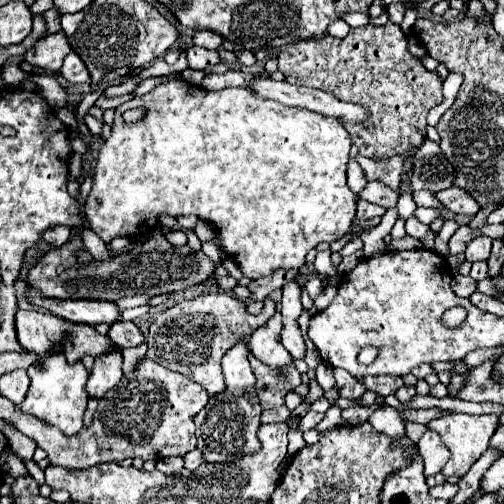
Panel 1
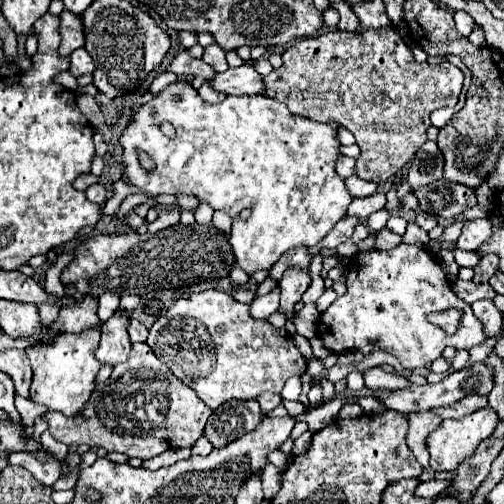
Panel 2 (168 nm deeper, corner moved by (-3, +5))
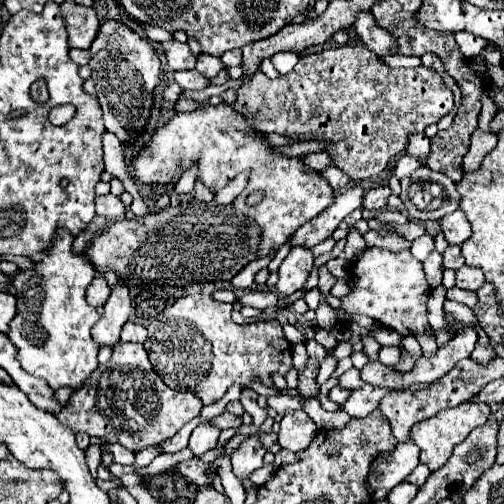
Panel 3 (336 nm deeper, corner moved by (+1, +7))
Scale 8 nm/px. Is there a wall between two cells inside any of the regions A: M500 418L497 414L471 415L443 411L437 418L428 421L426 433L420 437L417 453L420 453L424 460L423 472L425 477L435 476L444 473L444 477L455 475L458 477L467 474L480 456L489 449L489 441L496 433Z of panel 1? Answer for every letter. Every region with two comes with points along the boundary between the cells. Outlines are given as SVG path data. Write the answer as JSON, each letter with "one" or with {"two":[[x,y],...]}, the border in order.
{"A":{"two":[[426,429],[434,431],[450,453],[442,471]]}}

